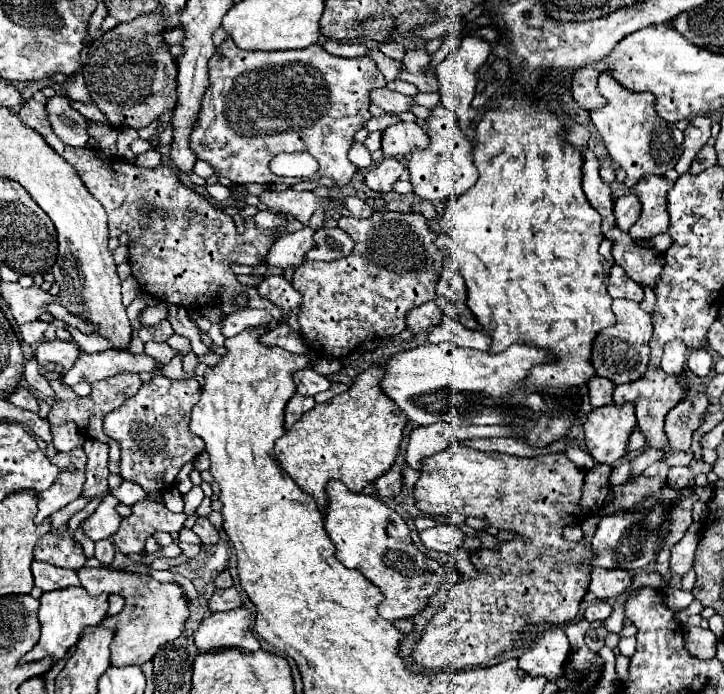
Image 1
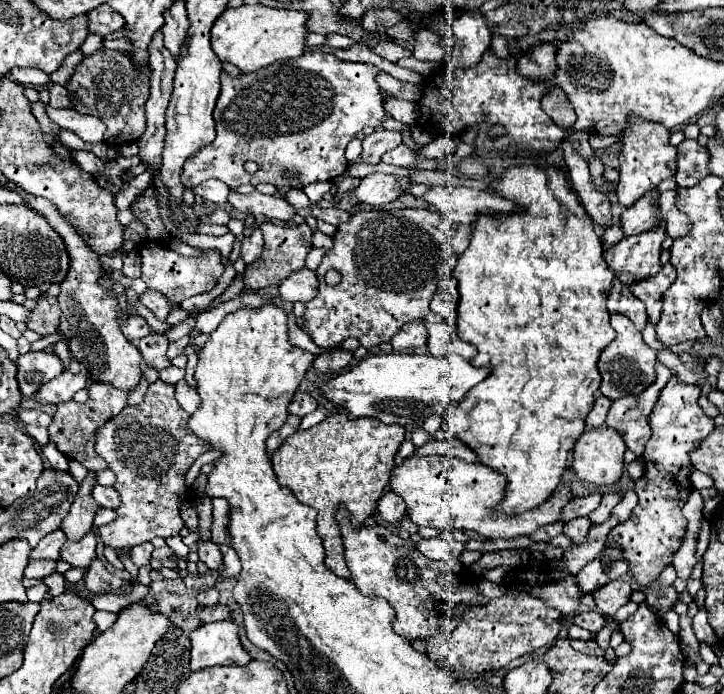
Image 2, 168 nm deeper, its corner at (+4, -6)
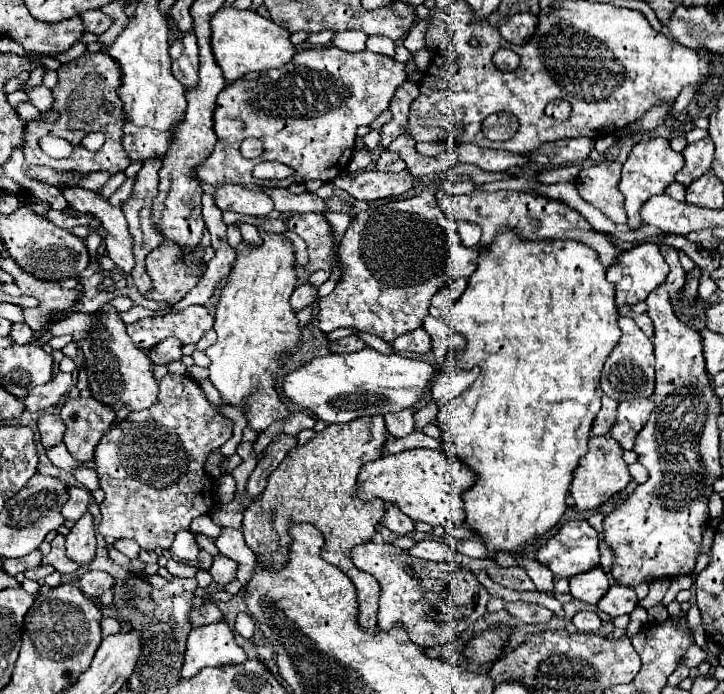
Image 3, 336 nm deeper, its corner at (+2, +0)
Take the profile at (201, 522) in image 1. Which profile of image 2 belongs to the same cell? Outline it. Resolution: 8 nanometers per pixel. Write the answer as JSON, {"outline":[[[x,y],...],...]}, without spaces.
{"outline":[[[210,541],[208,543],[198,543],[198,555],[200,555],[200,561],[206,563],[206,567],[210,571],[220,571],[224,567],[220,549],[214,543],[210,543]]]}

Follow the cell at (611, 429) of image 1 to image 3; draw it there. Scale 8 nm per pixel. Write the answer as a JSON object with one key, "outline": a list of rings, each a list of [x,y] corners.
{"outline":[[[592,435],[588,441],[588,451],[582,455],[580,465],[574,471],[574,481],[572,481],[572,497],[574,497],[574,507],[580,511],[586,509],[596,509],[600,507],[608,497],[614,493],[622,491],[630,481],[628,465],[622,459],[622,447],[618,447],[618,441],[610,439],[610,435]]]}

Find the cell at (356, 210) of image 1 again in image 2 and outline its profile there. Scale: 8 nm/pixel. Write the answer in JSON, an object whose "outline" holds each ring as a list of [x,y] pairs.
{"outline":[[[312,203],[308,209],[310,209],[310,215],[312,215],[312,217],[322,219],[322,221],[334,225],[334,227],[338,227],[340,223],[346,223],[346,221],[350,219],[350,213],[348,213],[348,211],[340,211],[340,209],[336,209],[336,207],[332,207],[332,209],[322,209],[322,207],[318,207],[316,203]]]}

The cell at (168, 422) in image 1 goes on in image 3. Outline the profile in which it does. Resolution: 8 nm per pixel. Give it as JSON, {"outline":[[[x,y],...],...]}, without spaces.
{"outline":[[[168,373],[158,383],[158,401],[152,407],[144,411],[134,411],[124,421],[112,425],[112,429],[100,439],[94,453],[94,461],[98,465],[96,473],[102,491],[106,493],[106,499],[100,505],[102,519],[98,529],[104,537],[130,537],[142,549],[170,547],[174,535],[182,529],[190,529],[190,521],[194,517],[210,513],[210,509],[214,507],[212,481],[204,471],[204,459],[212,449],[224,445],[232,437],[234,427],[232,419],[214,411],[214,407],[192,377]]]}

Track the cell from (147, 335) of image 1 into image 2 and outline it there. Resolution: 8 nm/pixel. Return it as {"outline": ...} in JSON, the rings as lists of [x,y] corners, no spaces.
{"outline":[[[150,333],[146,337],[142,337],[138,341],[138,349],[144,357],[144,361],[156,369],[156,371],[162,371],[166,367],[170,367],[170,359],[166,357],[166,349],[168,349],[168,341],[164,335],[160,333]]]}

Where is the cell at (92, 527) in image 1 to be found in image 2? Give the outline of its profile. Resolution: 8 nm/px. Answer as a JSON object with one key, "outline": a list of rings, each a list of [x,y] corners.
{"outline":[[[94,529],[90,533],[84,535],[82,541],[74,543],[74,541],[66,541],[60,549],[60,561],[70,563],[72,567],[80,567],[80,569],[88,569],[92,559],[96,557],[96,533]]]}

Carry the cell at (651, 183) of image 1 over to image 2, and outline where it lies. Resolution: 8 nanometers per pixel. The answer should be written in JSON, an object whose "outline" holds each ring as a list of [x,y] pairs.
{"outline":[[[666,229],[646,231],[640,235],[624,237],[616,245],[604,251],[604,261],[614,271],[614,277],[622,285],[632,285],[634,281],[644,281],[654,277],[660,269],[660,243],[666,237]]]}

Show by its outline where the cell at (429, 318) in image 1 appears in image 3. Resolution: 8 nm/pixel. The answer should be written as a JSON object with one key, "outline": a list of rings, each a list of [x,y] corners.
{"outline":[[[418,327],[418,329],[414,329],[410,333],[404,333],[398,339],[394,339],[392,347],[400,349],[400,351],[426,353],[426,351],[430,351],[430,335],[422,327]]]}

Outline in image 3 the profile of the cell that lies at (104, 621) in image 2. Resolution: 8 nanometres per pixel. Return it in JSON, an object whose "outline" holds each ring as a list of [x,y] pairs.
{"outline":[[[102,617],[100,625],[102,625],[102,635],[104,635],[104,637],[106,637],[106,635],[114,635],[114,633],[118,633],[118,631],[122,629],[120,621],[114,619],[114,617]]]}

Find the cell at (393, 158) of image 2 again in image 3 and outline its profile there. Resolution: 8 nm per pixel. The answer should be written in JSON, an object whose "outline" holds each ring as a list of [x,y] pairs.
{"outline":[[[384,149],[382,155],[380,155],[380,159],[376,161],[376,169],[378,171],[392,171],[392,173],[396,173],[396,171],[406,169],[406,163],[400,159],[400,155]]]}

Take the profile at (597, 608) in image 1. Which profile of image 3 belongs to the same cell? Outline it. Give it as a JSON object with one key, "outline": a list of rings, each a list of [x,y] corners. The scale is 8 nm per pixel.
{"outline":[[[580,611],[580,613],[574,615],[572,621],[578,627],[578,631],[582,631],[582,633],[596,633],[600,629],[600,625],[602,625],[600,617],[596,613],[592,613],[592,611]]]}

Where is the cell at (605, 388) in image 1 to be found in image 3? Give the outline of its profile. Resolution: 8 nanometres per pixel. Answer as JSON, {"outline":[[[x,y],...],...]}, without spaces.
{"outline":[[[602,397],[602,409],[594,419],[592,425],[592,435],[606,435],[610,431],[610,423],[614,423],[614,411],[618,403],[610,397]]]}

